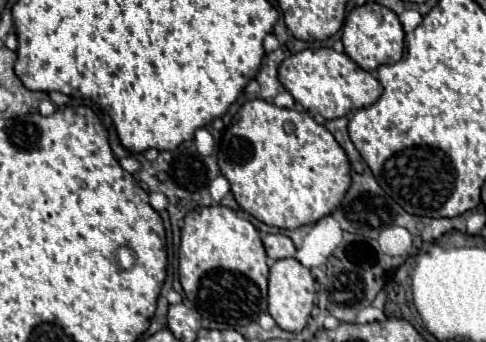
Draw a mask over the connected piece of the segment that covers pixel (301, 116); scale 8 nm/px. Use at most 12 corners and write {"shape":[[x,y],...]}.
{"shape":[[252,99],[218,147],[238,205],[280,229],[330,215],[346,151]]}

